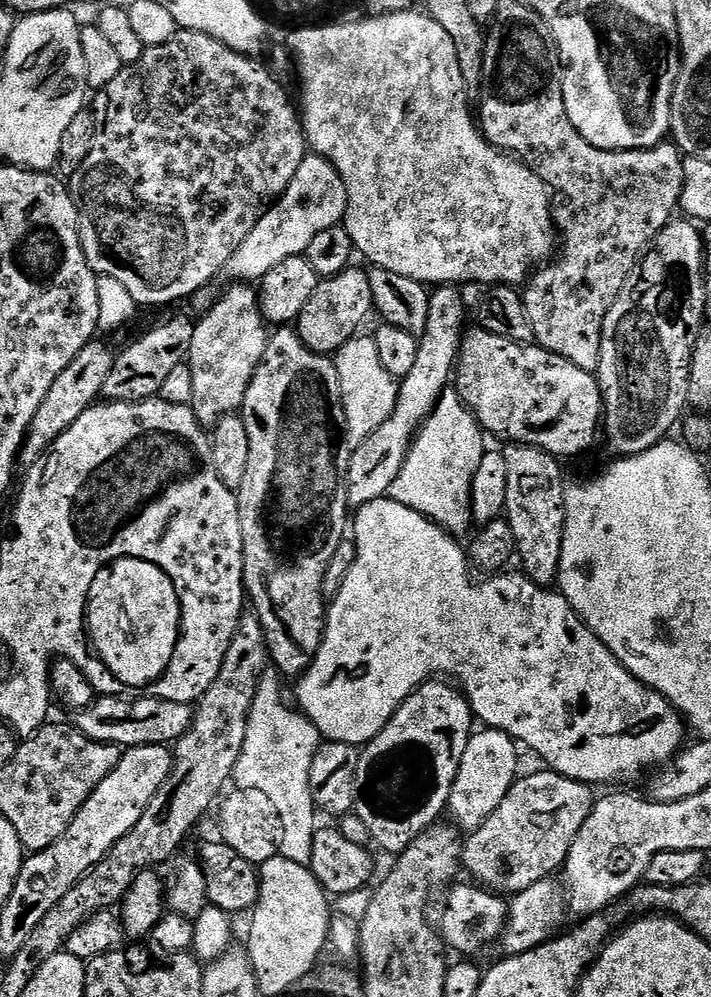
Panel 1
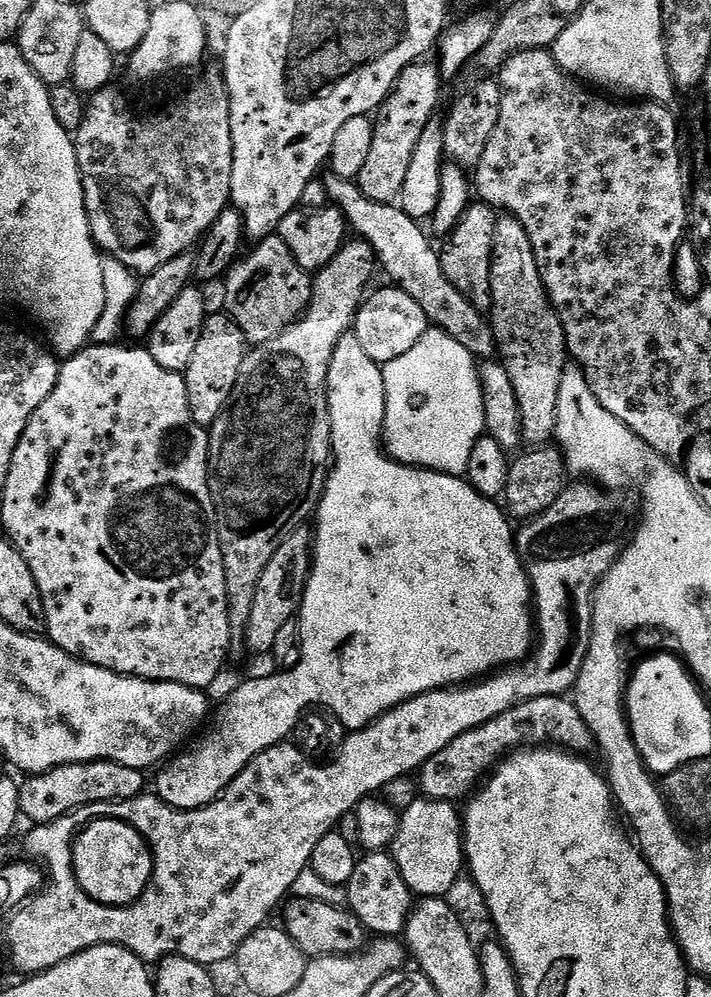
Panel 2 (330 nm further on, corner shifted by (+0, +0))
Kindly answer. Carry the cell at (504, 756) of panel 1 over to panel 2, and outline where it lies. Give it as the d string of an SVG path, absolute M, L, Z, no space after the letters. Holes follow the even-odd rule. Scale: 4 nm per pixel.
M419 798L400 816L400 828L390 849L406 886L417 897L445 897L466 868L462 816L451 803Z

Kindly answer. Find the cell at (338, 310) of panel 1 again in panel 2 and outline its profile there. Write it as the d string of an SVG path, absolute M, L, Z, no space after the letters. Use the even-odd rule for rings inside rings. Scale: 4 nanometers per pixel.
M417 62L409 68L404 68L402 74L396 79L396 84L387 100L380 105L374 116L374 131L370 150L366 153L366 163L362 165L362 170L356 175L355 181L370 198L379 204L396 204L400 199L400 191L406 179L406 173L410 167L410 158L414 158L414 146L418 146L418 138L422 138L422 130L426 130L428 123L437 115L436 107L440 104L440 95L446 88L446 82L440 76L439 63L424 64L428 62Z

